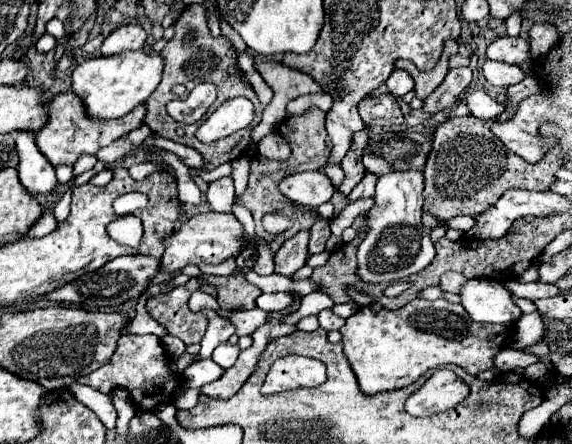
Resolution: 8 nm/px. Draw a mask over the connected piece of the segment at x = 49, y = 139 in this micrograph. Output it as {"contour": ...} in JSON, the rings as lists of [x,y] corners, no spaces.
{"contour":[[[67,91],[61,95],[55,95],[51,101],[47,101],[47,123],[37,131],[35,135],[35,143],[39,147],[39,151],[49,159],[51,165],[73,165],[77,161],[77,157],[81,153],[91,153],[95,155],[97,149],[111,145],[115,139],[127,135],[129,131],[137,129],[143,119],[145,119],[145,105],[139,105],[139,109],[133,109],[131,113],[127,113],[127,117],[119,117],[115,121],[91,121],[77,125],[75,119],[87,119],[83,117],[83,105],[79,105],[79,97],[75,97],[75,93]]]}

